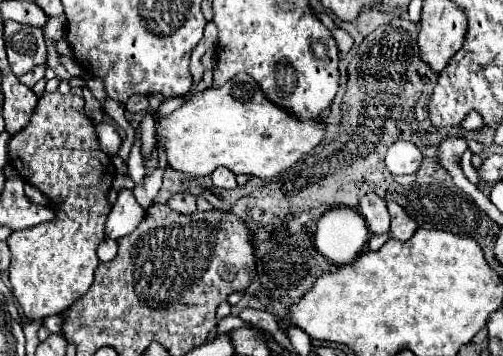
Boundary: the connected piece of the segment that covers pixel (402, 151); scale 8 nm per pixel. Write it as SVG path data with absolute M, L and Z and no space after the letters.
M404 140L394 142L386 152L386 166L394 176L416 174L418 168L422 166L422 160L424 156L418 150L418 146L412 142L404 142Z

